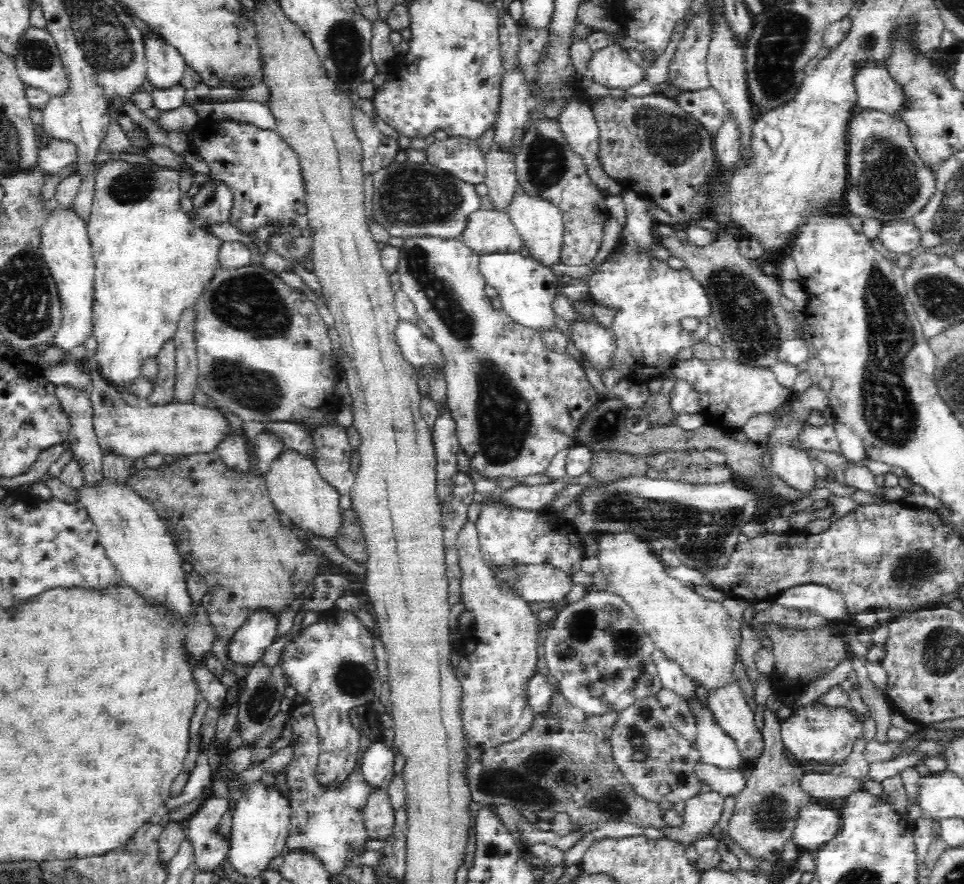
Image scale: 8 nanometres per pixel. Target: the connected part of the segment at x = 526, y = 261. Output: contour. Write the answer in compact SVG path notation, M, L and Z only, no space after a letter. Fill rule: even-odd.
M492 251L480 253L479 269L483 274L485 282L490 287L498 291L501 300L501 310L506 311L514 321L528 328L532 328L539 332L540 329L549 329L554 327L555 312L552 308L554 297L560 292L558 276L552 268L544 266L540 261L534 260L530 255L522 256L518 252Z

